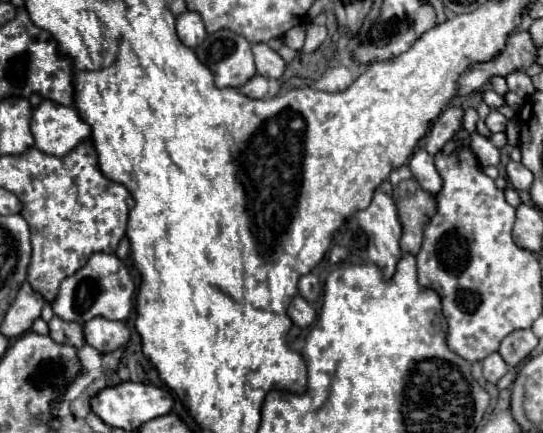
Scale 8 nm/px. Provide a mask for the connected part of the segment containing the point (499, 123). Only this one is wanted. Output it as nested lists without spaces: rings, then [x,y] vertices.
[[[491,111],[489,117],[487,117],[487,127],[491,133],[499,133],[499,131],[505,131],[505,125],[507,125],[507,119],[499,113],[499,111]]]

